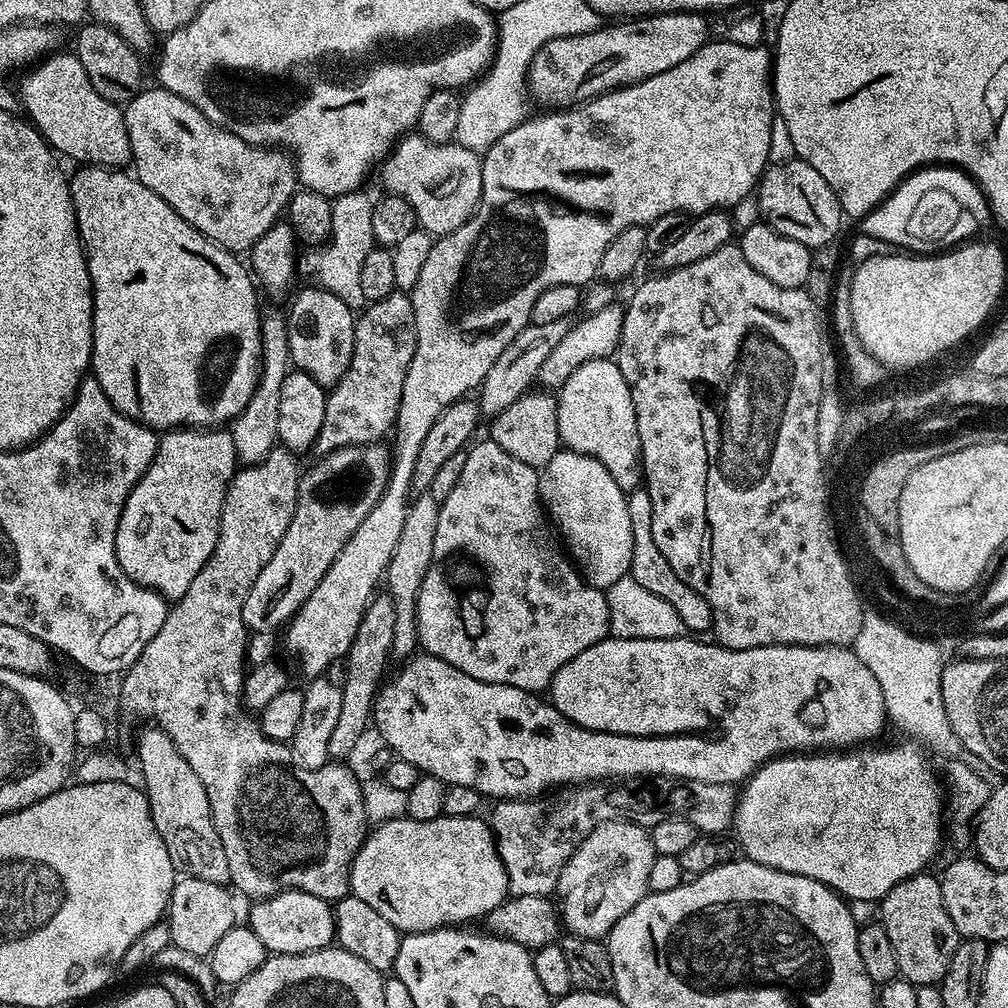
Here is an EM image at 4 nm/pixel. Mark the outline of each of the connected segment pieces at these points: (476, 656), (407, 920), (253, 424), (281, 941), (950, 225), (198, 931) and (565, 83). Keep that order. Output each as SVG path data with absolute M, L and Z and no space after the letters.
M484 438L481 444L475 444L473 443L467 449L468 457L458 474L458 482L454 482L454 490L450 490L450 494L446 494L446 498L440 501L438 530L434 530L434 554L430 558L430 566L422 578L416 598L418 644L427 655L437 656L450 662L450 666L462 670L462 674L470 674L470 678L478 678L482 682L514 686L523 692L540 694L543 693L543 688L545 691L551 687L554 674L558 670L562 670L562 666L566 666L566 662L570 662L570 658L578 658L578 654L582 654L582 650L590 650L590 646L609 639L608 597L601 589L590 586L584 580L575 563L569 559L565 549L558 543L557 537L546 519L545 509L542 507L540 472L526 466L526 462L518 462L518 458L506 454L506 450L502 450L502 446L498 446L491 438Z
M441 814L438 818L430 818L429 820L401 818L399 820L387 820L384 824L375 825L365 835L364 840L360 843L360 848L356 852L356 856L352 859L352 869L348 875L348 886L351 895L362 898L362 902L366 902L366 906L372 907L373 910L378 910L378 914L382 914L382 918L386 918L386 922L393 924L402 934L429 932L435 928L447 928L449 926L464 926L472 922L468 920L476 920L479 916L480 919L487 917L489 912L493 912L506 899L509 891L506 870L502 866L502 860L496 850L489 825L485 821L483 824L480 819L479 815L445 816Z
M265 315L260 322L260 377L250 400L230 424L236 458L241 465L258 462L277 443L278 398L281 397L282 378L286 378L290 370L291 358L287 319L283 315Z
M279 892L267 898L260 898L248 912L247 927L258 934L265 953L278 956L313 952L329 947L336 938L336 917L329 901L314 898L314 894L305 892Z
M925 166L900 181L875 210L859 221L859 231L904 246L912 254L936 254L967 241L990 220L988 201L976 181L955 166Z
M181 875L172 888L166 913L172 944L182 946L182 950L190 950L190 954L211 957L214 946L218 946L222 939L222 934L226 934L226 930L237 923L236 908L232 905L231 895L233 893L223 884Z
M662 12L655 16L641 16L627 22L612 22L607 26L595 28L593 32L583 32L577 36L563 36L546 42L534 54L528 67L528 95L548 110L571 108L573 104L582 104L594 96L601 96L613 88L622 88L625 84L636 84L639 80L662 74L662 70L670 70L678 66L678 62L686 62L702 46L709 43L709 17L702 12Z

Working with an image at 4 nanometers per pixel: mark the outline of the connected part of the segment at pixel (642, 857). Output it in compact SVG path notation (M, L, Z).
M607 820L590 830L588 837L576 847L574 854L560 871L554 896L558 901L558 915L563 927L573 936L585 936L591 940L607 937L608 932L644 896L647 896L650 882L650 866L657 856L648 837L648 828L635 824L633 820Z

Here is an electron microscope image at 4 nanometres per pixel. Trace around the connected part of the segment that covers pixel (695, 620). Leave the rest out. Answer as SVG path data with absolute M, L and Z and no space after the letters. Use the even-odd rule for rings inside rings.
M647 487L636 488L633 492L627 493L627 497L630 510L630 530L634 534L634 558L630 573L634 582L646 586L646 590L650 590L650 594L658 594L658 598L670 602L670 606L674 606L678 618L682 618L684 627L689 633L704 634L700 633L704 631L707 633L712 627L710 602L706 602L706 598L702 598L702 594L698 594L698 590L690 590L690 586L686 586L686 582L682 582L682 578L678 578L678 574L674 574L674 570L670 570L670 562L666 562L662 550L658 550L657 544L654 543L654 530L652 529L654 506L650 502Z

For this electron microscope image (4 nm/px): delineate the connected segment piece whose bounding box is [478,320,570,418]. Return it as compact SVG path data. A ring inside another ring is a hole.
M568 320L542 322L541 324L529 322L516 335L514 342L510 342L510 346L506 346L506 350L502 350L502 354L498 354L494 366L490 366L486 378L480 384L478 403L481 417L491 418L496 416L506 406L510 406L510 402L514 402L533 387L533 384L537 381L536 374L542 366L542 362L546 360L550 350L554 350L554 346L558 346L558 342L562 342L562 338L566 338L569 327Z

